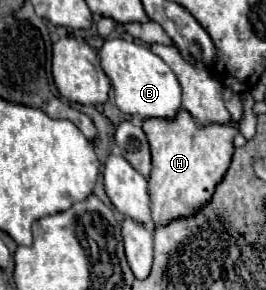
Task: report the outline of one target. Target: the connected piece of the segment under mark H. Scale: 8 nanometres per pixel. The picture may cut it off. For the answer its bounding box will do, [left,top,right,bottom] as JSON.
[143,108,239,226]

